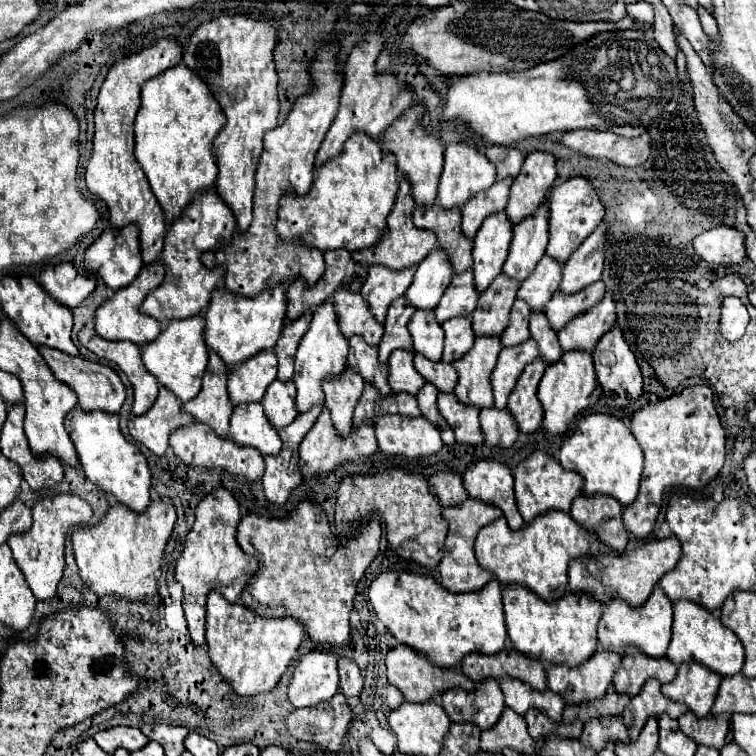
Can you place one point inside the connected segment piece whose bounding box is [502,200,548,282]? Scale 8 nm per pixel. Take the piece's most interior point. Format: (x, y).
(527, 247)

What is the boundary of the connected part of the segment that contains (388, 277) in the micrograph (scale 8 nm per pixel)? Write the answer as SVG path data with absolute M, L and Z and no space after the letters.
M370 266L368 278L366 278L360 294L368 302L372 316L380 324L384 324L388 306L394 300L398 300L400 296L404 296L406 288L412 284L414 272L416 272L416 268L406 268L402 272L392 272L390 268L384 268L384 266Z

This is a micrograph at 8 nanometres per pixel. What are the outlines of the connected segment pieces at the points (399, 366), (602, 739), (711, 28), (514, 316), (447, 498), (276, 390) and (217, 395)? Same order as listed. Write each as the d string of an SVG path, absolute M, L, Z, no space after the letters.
M408 350L392 352L388 360L388 384L392 388L392 394L408 392L414 396L426 384L424 378L420 378L420 374L414 370L412 358L414 352Z
M604 718L604 720L590 720L584 724L584 732L580 742L586 748L592 748L594 752L600 752L606 748L606 744L628 744L628 730L622 722L622 718Z
M698 8L698 16L700 16L700 22L702 22L704 32L706 32L712 40L720 40L720 30L716 28L716 20L714 20L714 16L708 14L704 8Z
M516 300L516 302L514 302L512 314L510 314L510 324L508 324L508 328L504 330L504 334L500 336L504 348L506 348L506 346L522 344L524 340L530 338L530 330L528 330L530 314L532 314L532 310L528 308L528 304L524 304L522 300Z
M438 472L438 474L434 474L434 476L428 480L428 484L430 484L430 492L438 498L438 502L442 504L442 508L460 506L462 502L468 500L468 494L464 492L460 474Z
M274 380L268 386L268 392L264 394L262 408L264 414L274 430L282 430L296 418L296 408L294 408L294 398L296 398L296 388L292 382L284 384L280 380Z
M210 352L208 370L202 378L202 390L194 400L182 404L182 412L192 414L196 422L208 424L220 438L228 438L230 416L234 410L226 392L226 376L228 372L224 362Z

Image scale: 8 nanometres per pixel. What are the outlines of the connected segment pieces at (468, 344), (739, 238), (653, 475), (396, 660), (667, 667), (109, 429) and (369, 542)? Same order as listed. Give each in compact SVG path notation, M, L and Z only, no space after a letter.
M456 318L456 320L446 320L442 328L446 332L442 362L452 364L472 348L474 344L472 324L470 324L470 318Z
M728 226L712 228L694 238L694 252L712 264L740 264L746 256L744 234Z
M690 386L656 404L634 412L632 434L644 452L644 470L638 498L624 508L622 520L630 534L644 540L656 520L666 492L688 488L702 490L724 464L724 428L714 408L714 394L708 386Z
M398 644L396 648L392 648L386 656L386 668L388 668L388 682L392 686L396 686L404 698L408 702L426 702L426 700L432 700L436 694L444 694L446 690L458 686L458 688L464 688L466 692L472 692L476 686L458 670L440 670L436 666L432 666L428 660L424 660L424 656L420 656L416 650L404 646L404 644Z
M626 648L622 654L622 664L614 676L614 688L618 694L636 696L646 680L656 678L660 682L670 682L676 678L676 666L668 658L650 658L636 648Z
M74 408L66 416L66 430L70 434L70 440L76 446L78 460L86 476L112 500L128 506L134 512L144 512L150 506L150 468L144 458L144 454L126 438L120 434L118 428L118 416L108 412L80 412L80 408Z
M300 502L298 508L282 520L266 518L258 514L246 514L242 522L238 524L238 544L246 554L252 554L258 558L260 568L250 578L248 586L242 592L242 604L250 608L252 612L264 616L264 618L276 618L276 616L290 616L298 620L310 640L318 644L328 646L348 646L350 642L350 612L356 596L356 586L360 578L364 576L366 568L374 562L378 556L378 544L380 544L380 518L372 516L372 520L364 526L362 534L352 540L344 540L338 536L332 536L330 524L326 514L320 506L312 502Z

